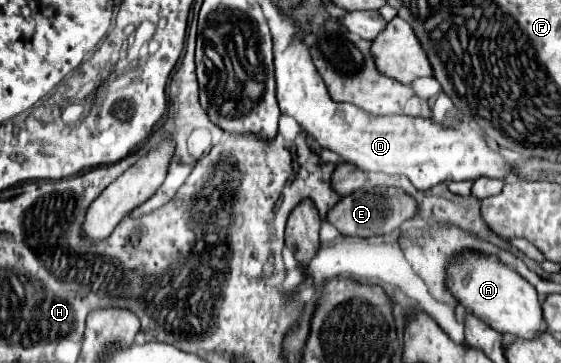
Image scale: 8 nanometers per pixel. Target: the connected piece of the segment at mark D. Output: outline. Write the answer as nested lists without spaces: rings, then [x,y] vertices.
[[[293,36],[291,44],[275,54],[275,82],[281,112],[293,116],[323,148],[339,154],[365,172],[403,174],[415,188],[429,190],[439,182],[475,180],[477,176],[505,178],[511,168],[503,156],[487,146],[483,132],[465,122],[443,128],[431,118],[373,116],[355,104],[333,102],[303,38]]]

